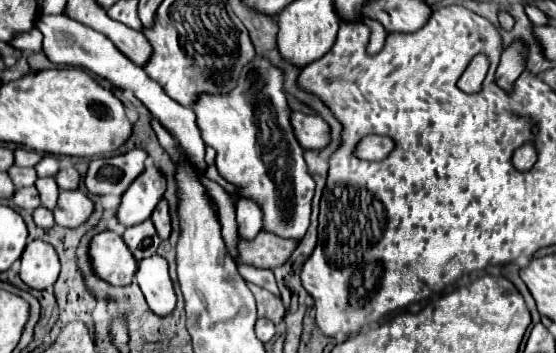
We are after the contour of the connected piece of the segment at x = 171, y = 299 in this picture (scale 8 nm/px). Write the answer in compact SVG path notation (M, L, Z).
M149 256L139 262L137 284L151 308L157 316L167 316L177 306L177 294L173 282L169 278L167 260L161 256Z

